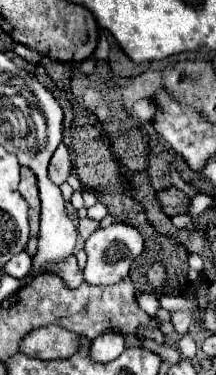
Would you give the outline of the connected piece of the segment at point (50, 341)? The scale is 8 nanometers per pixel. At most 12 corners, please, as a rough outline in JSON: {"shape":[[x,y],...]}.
{"shape":[[58,325],[28,333],[22,353],[36,359],[70,359],[82,335]]}

